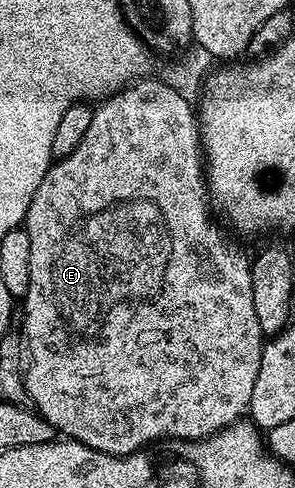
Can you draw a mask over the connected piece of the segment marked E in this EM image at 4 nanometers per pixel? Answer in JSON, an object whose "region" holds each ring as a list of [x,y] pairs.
{"region":[[[143,78],[136,80],[133,84],[126,85],[125,88],[106,97],[94,108],[92,123],[88,125],[88,130],[84,133],[84,139],[80,141],[80,146],[72,150],[62,160],[54,160],[50,169],[44,174],[44,182],[36,186],[36,194],[32,194],[32,202],[26,211],[24,227],[28,234],[29,257],[28,257],[28,290],[24,297],[26,305],[22,308],[21,331],[24,333],[24,352],[28,359],[24,364],[24,375],[26,377],[26,389],[30,395],[31,405],[36,409],[39,416],[44,417],[55,430],[67,440],[75,440],[92,450],[100,450],[109,456],[133,456],[141,453],[145,444],[150,444],[153,440],[186,440],[185,442],[197,442],[218,432],[222,428],[227,428],[229,424],[243,419],[247,415],[250,399],[252,398],[252,386],[256,386],[256,374],[260,374],[260,358],[262,357],[262,346],[264,337],[260,330],[260,322],[256,318],[256,310],[252,303],[252,274],[250,266],[251,257],[245,256],[234,244],[226,241],[226,236],[210,221],[212,204],[208,199],[208,189],[206,186],[206,173],[204,171],[204,149],[202,138],[198,135],[198,118],[192,104],[181,97],[165,79]]]}

